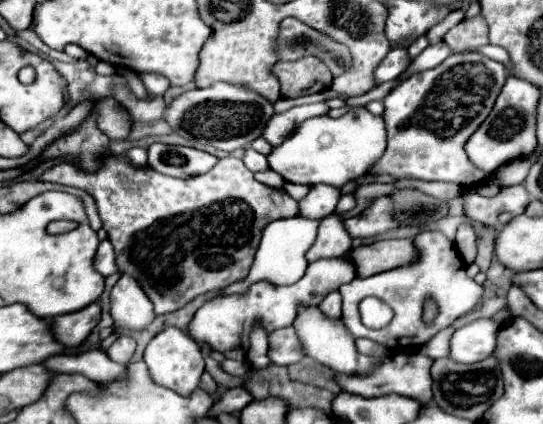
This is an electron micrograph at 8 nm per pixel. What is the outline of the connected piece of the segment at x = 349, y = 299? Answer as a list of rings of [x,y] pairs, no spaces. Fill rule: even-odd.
[[[440,231],[418,233],[412,239],[412,243],[418,251],[418,257],[414,263],[396,267],[396,269],[390,269],[384,273],[376,273],[366,279],[352,279],[350,283],[346,283],[338,289],[342,295],[344,323],[352,331],[354,337],[372,339],[380,345],[386,345],[392,351],[420,347],[420,345],[428,343],[438,331],[442,331],[444,327],[450,327],[458,317],[470,313],[472,309],[476,309],[482,303],[484,287],[466,275],[466,261],[460,257],[454,243],[450,243]],[[364,297],[378,297],[392,307],[394,319],[386,329],[374,331],[374,329],[368,329],[362,325],[358,305]],[[426,297],[432,297],[440,307],[440,313],[432,325],[426,325],[422,321],[422,307],[424,307]]]

